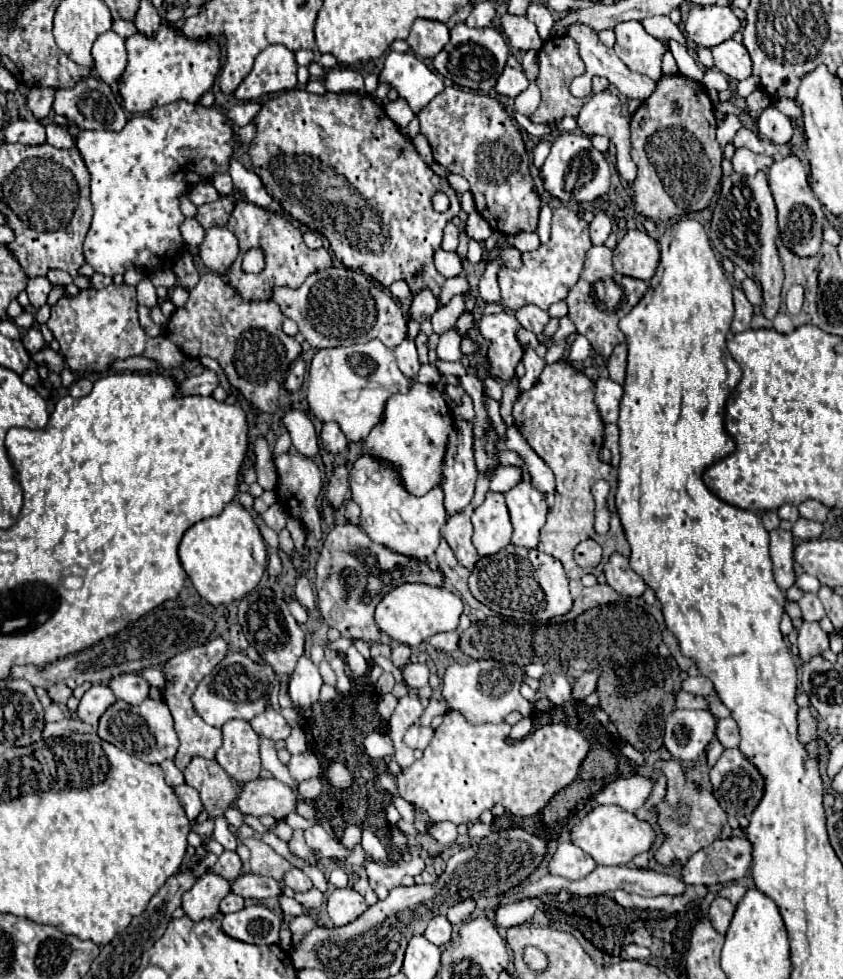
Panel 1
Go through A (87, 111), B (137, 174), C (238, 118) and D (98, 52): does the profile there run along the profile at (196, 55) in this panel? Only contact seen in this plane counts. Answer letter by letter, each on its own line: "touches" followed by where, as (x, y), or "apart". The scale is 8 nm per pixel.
A: touches (122, 105)
B: touches (164, 105)
C: apart
D: touches (127, 60)

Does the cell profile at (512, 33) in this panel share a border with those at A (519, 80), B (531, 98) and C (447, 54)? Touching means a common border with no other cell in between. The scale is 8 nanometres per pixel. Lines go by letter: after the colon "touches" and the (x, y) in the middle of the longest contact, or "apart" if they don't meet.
A: apart
B: apart
C: touches (506, 40)

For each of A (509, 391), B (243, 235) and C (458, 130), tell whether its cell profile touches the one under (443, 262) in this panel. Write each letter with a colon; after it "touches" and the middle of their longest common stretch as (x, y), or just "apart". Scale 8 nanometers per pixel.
A: apart
B: apart
C: apart

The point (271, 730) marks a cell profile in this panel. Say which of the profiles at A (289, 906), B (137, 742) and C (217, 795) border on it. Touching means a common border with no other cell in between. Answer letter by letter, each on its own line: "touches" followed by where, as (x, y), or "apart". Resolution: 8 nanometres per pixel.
A: apart
B: apart
C: apart

